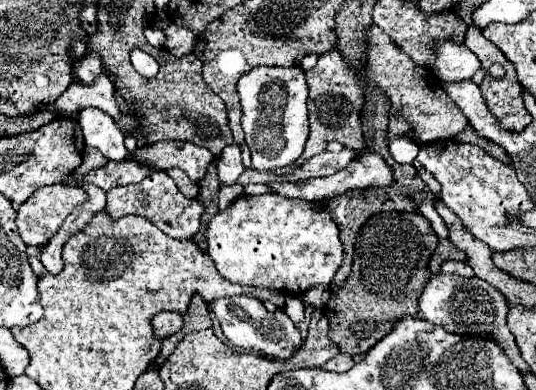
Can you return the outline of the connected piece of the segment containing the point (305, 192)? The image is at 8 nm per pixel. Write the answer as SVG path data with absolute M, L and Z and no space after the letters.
M363 153L361 157L353 159L345 169L341 169L335 175L329 177L321 177L321 179L307 179L307 181L297 181L297 183L275 183L273 189L279 195L285 197L295 197L295 199L305 199L305 201L321 201L325 197L335 197L341 193L347 193L351 189L365 189L365 187L383 187L389 185L393 179L391 169L387 167L387 163L375 155L375 153Z

